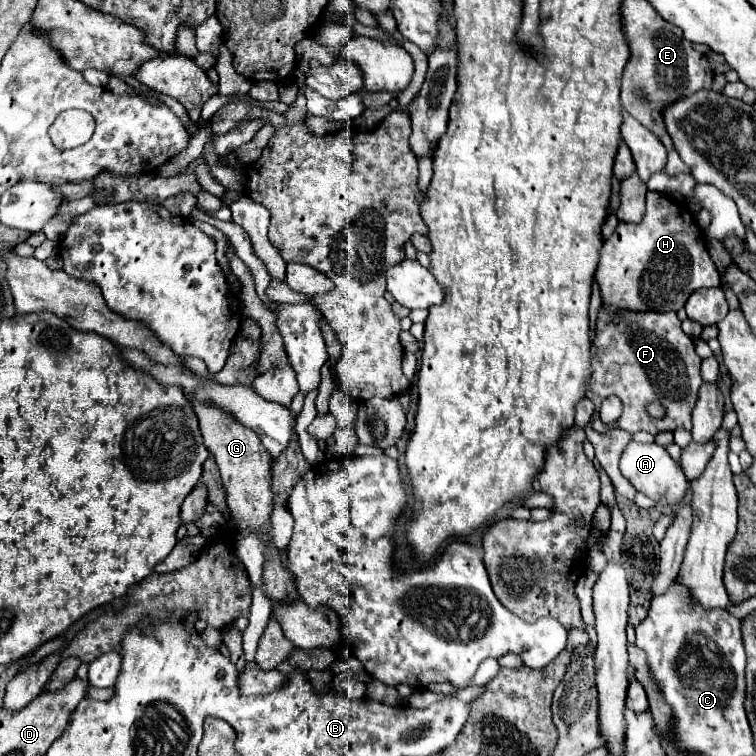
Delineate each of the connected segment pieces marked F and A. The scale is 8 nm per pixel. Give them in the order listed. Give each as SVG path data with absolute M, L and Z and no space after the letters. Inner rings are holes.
M600 307L596 321L596 339L592 343L592 381L588 389L588 399L596 405L592 427L598 433L610 429L598 417L602 399L616 395L624 403L622 417L612 423L616 429L624 431L650 431L652 435L660 431L674 431L678 427L692 429L690 413L696 405L700 379L700 357L694 351L694 341L682 331L682 323L674 311L620 311L610 315L606 307ZM644 403L662 403L666 415L654 419L648 415Z
M630 441L620 457L620 471L622 475L644 495L650 499L662 503L662 505L674 505L684 499L688 481L682 473L682 467L668 455L668 451L658 443L636 443Z

